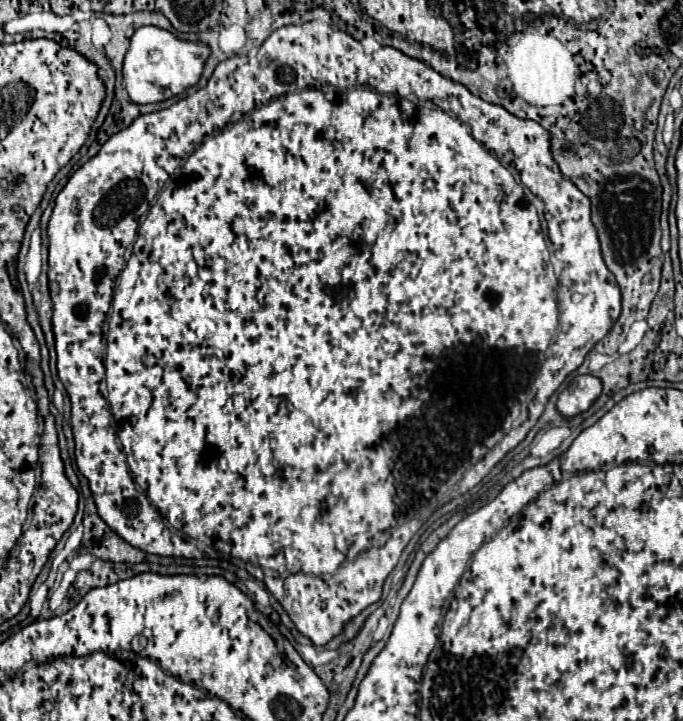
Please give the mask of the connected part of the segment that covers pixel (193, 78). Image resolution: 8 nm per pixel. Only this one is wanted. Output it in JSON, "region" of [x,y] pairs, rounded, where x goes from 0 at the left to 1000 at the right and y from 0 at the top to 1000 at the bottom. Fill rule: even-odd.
{"region":[[[227,36],[201,39],[192,50],[192,64],[180,83],[180,117],[189,139],[195,144],[221,144],[265,130],[277,119],[288,117],[303,78],[306,67],[300,61],[259,55],[250,44],[233,42]]]}

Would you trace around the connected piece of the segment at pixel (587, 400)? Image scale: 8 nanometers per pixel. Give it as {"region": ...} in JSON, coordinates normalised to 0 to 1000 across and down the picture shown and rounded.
{"region":[[[857,519],[857,521],[842,521],[836,533],[818,546],[816,555],[816,571],[836,583],[845,574],[857,571],[880,546],[880,530],[877,524]]]}

